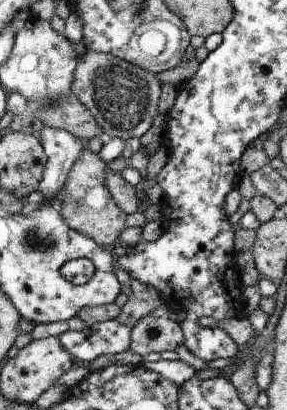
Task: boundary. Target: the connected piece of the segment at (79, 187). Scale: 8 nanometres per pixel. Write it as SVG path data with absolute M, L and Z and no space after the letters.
M87 147L82 148L75 164L68 172L64 189L64 199L60 201L60 209L64 219L73 230L94 239L99 246L112 245L119 239L120 233L126 228L126 214L114 203L110 192L105 186L105 173L108 165Z

